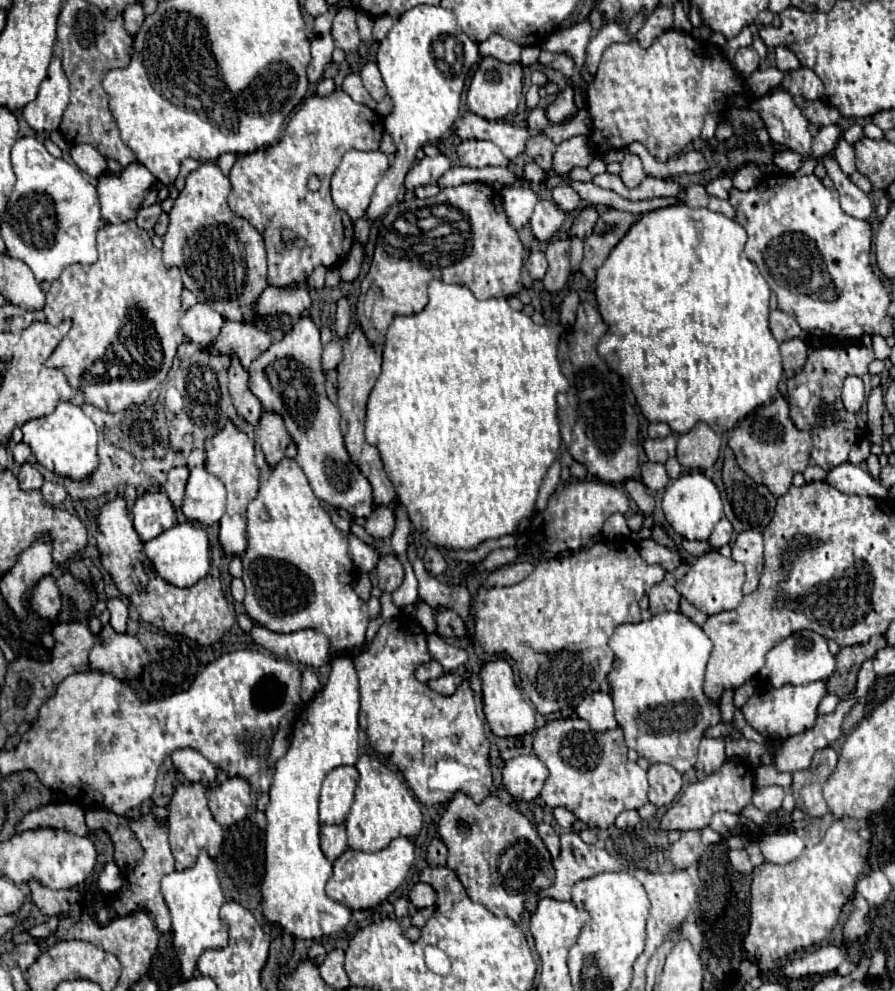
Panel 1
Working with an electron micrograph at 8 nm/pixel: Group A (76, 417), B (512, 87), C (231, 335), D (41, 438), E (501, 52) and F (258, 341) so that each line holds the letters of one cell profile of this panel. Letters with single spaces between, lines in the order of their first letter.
A D
B
C F
E

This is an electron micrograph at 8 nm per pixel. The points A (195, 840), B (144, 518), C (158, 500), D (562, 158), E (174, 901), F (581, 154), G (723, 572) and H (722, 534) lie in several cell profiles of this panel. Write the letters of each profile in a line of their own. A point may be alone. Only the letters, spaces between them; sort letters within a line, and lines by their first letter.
A
B C
D F
E
G
H

